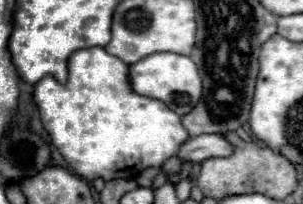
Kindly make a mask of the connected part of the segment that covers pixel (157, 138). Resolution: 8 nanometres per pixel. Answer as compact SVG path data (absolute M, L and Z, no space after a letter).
M87 47L73 53L73 57L69 57L67 83L61 85L51 75L43 77L35 85L33 97L39 107L43 125L53 139L53 145L63 153L71 169L87 181L93 181L95 177L103 177L105 181L117 177L135 179L149 167L161 167L169 157L177 155L181 145L189 139L181 125L181 117L173 113L163 101L153 101L149 97L137 95L129 79L129 65L107 53L103 47Z

